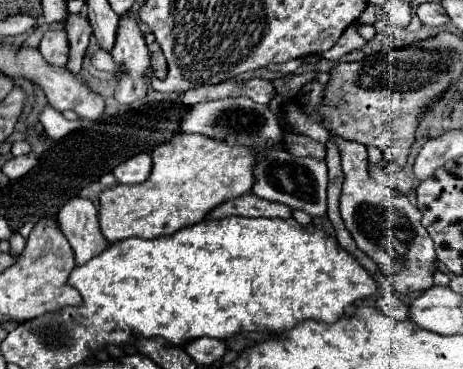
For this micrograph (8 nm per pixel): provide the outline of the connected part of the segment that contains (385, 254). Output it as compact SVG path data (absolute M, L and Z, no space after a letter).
M337 138L343 164L343 192L341 192L341 218L357 248L375 260L387 276L393 278L393 286L401 294L423 294L433 288L433 266L437 266L437 254L433 240L421 226L421 212L407 196L389 186L377 186L367 174L367 150L363 144Z

